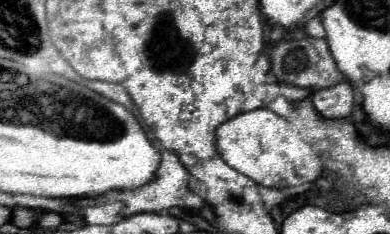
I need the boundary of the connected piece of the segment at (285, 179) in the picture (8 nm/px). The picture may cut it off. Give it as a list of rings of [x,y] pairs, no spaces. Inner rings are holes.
[[[265,107],[231,117],[217,127],[215,135],[217,151],[223,161],[259,185],[281,189],[287,185],[301,185],[305,181],[313,181],[321,173],[321,159],[313,151],[313,147],[307,145],[307,139],[291,135],[289,121]]]

